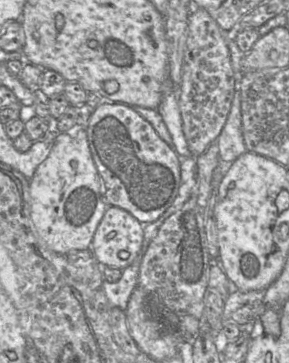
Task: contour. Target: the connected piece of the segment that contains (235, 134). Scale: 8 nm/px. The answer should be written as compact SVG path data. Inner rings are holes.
M235 82L235 93L226 122L216 139L219 159L233 162L247 151L242 133L240 82Z

